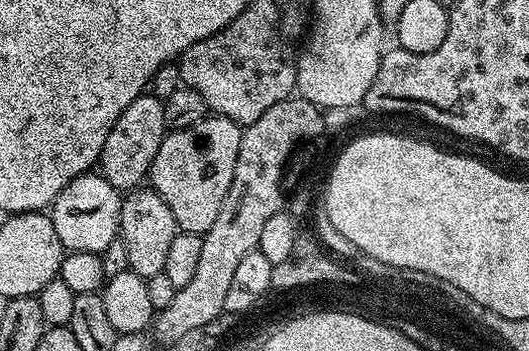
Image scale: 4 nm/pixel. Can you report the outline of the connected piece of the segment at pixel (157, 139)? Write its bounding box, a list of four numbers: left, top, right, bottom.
[99,93,166,193]

